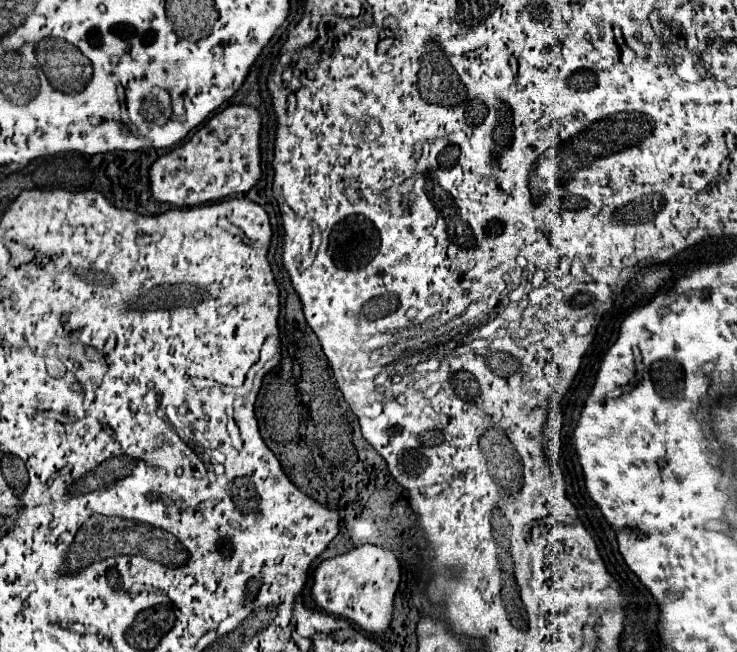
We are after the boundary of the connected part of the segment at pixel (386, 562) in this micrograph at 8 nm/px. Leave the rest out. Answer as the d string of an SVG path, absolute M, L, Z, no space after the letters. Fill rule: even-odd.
M366 544L342 556L322 562L314 570L312 598L324 612L342 616L358 624L366 632L384 632L390 626L392 602L398 582L400 582L400 564L394 552L374 544Z

